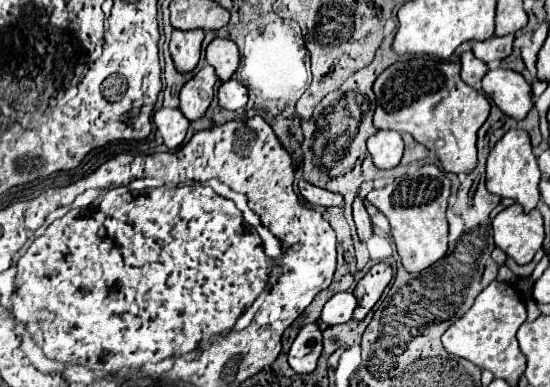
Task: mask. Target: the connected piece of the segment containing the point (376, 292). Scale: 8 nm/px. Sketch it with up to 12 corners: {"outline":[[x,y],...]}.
{"outline":[[377,263],[357,283],[353,315],[361,321],[379,301],[393,267]]}

